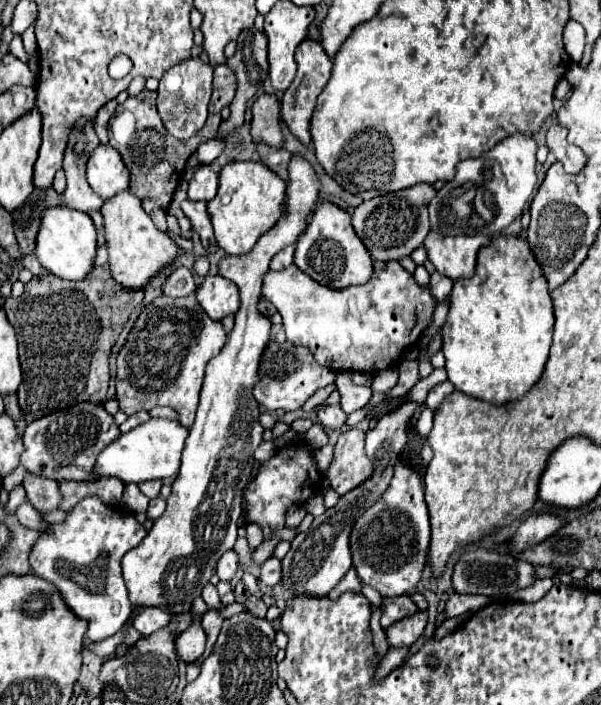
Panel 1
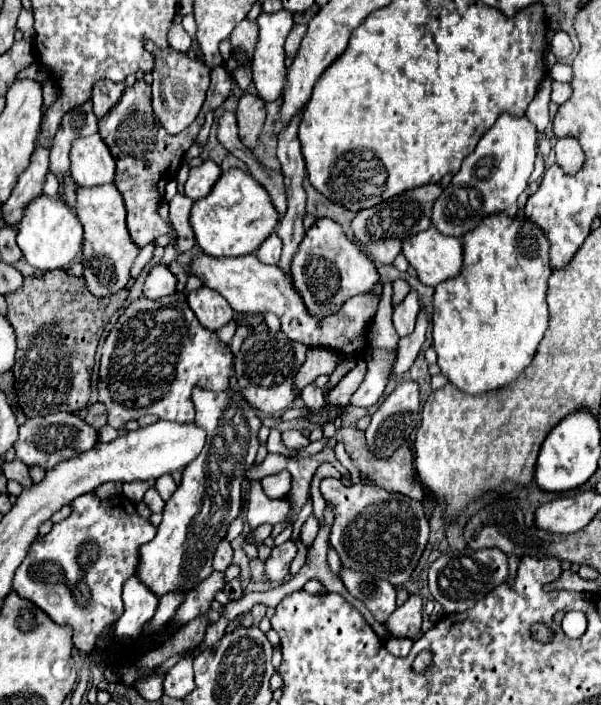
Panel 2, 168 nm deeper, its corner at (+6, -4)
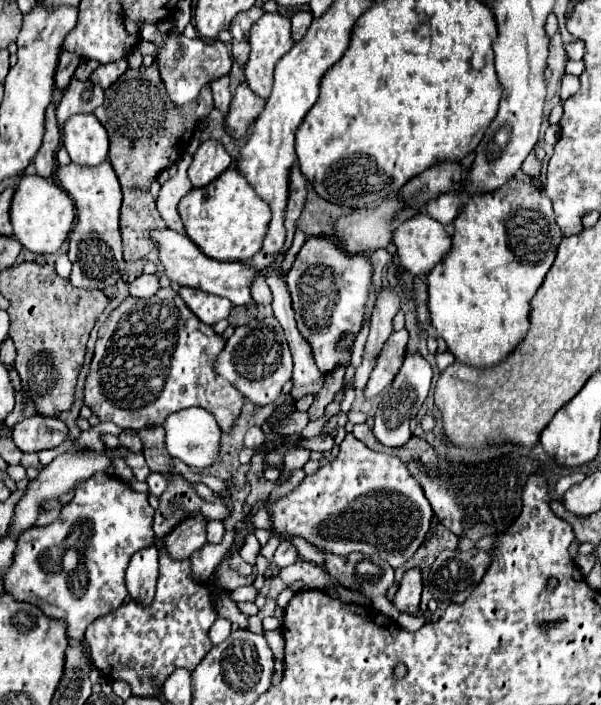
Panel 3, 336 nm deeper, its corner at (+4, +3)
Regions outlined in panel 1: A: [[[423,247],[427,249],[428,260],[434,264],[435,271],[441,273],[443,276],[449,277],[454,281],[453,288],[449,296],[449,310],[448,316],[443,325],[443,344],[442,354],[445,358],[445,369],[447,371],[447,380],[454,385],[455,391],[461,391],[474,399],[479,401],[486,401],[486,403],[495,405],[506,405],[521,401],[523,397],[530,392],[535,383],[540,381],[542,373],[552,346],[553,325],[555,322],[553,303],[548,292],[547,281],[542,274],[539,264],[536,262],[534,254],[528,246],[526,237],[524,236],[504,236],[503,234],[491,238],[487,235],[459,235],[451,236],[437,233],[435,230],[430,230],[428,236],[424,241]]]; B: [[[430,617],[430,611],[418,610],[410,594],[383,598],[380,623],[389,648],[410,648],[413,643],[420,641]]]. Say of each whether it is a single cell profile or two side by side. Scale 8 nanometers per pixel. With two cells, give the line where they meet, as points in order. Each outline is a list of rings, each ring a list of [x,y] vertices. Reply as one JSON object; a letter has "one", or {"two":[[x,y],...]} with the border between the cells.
{"A":{"two":[[491,238],[489,244],[477,253],[472,276],[458,278],[455,282]]},"B":{"two":[[419,612],[393,622],[384,629]]}}

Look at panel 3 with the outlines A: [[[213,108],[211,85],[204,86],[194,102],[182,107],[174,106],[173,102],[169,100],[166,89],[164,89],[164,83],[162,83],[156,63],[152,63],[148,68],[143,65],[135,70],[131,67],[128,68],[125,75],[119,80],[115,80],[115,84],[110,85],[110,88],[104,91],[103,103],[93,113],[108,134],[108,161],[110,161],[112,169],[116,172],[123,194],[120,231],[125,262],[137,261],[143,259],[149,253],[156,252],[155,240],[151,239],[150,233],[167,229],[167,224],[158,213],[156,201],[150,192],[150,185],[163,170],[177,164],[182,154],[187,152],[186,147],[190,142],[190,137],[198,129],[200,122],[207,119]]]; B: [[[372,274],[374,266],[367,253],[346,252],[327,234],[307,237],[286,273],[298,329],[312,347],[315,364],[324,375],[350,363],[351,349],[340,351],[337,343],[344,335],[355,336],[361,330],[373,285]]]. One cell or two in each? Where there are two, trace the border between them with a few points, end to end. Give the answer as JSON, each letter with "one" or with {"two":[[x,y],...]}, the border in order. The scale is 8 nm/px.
{"A":"one","B":"one"}

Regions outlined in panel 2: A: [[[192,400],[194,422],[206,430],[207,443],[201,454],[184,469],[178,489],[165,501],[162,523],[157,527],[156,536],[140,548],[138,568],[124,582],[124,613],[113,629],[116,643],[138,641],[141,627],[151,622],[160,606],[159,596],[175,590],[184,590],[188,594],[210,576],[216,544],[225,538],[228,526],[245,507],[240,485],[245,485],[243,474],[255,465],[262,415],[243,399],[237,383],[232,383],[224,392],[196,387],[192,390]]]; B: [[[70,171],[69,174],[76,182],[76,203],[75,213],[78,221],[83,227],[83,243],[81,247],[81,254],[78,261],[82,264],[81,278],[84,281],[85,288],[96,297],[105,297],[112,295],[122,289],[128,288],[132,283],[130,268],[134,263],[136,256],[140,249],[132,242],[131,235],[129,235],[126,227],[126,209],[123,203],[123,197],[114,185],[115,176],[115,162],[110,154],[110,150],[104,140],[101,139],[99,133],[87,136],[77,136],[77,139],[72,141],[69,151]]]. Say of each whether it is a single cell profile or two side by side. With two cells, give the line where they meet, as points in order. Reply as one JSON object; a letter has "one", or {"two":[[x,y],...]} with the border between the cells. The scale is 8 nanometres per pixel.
{"A":{"two":[[134,574],[146,586],[158,596]]},"B":{"two":[[113,182],[93,186],[76,186]]}}

